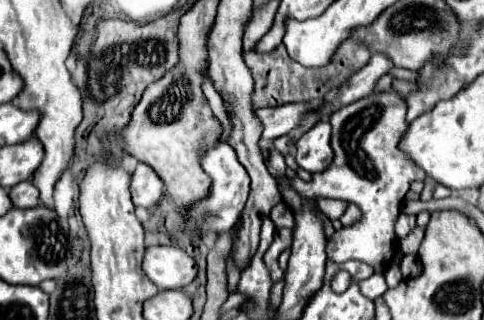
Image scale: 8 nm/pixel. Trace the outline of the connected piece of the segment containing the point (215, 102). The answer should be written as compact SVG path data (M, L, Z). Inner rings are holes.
M207 69L203 71L203 93L205 93L205 97L207 97L207 103L209 103L209 107L211 107L211 111L213 111L213 115L219 119L219 123L223 125L223 133L221 133L221 141L227 141L229 139L229 133L231 133L231 121L227 119L227 107L225 107L225 103L223 103L223 99L219 97L219 93L215 93L215 85L211 85L211 79L209 79L209 75L207 75Z

